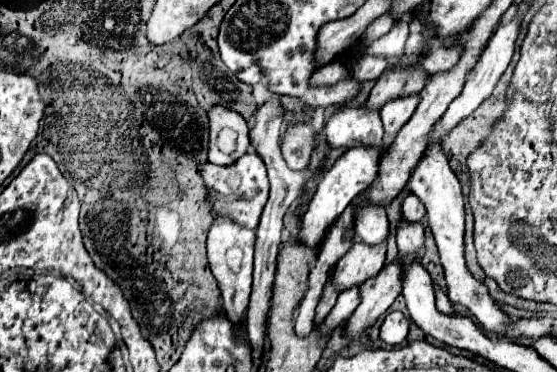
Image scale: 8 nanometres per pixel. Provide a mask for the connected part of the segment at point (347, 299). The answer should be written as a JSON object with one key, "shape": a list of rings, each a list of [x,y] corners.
{"shape":[[[353,287],[353,289],[347,289],[345,293],[341,293],[337,299],[337,305],[333,307],[329,317],[321,325],[321,331],[329,333],[335,327],[339,327],[339,323],[343,323],[343,319],[347,319],[357,309],[357,305],[359,305],[359,287]]]}

